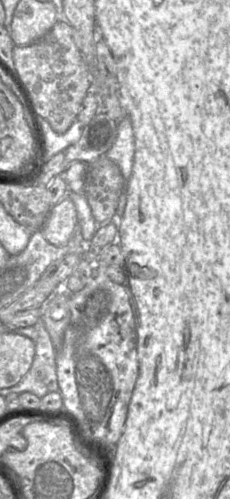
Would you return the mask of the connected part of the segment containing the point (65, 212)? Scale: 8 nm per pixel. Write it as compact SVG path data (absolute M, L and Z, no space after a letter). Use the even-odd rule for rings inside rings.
M65 196L53 205L40 229L44 238L57 247L65 246L78 227L77 211L72 200Z

